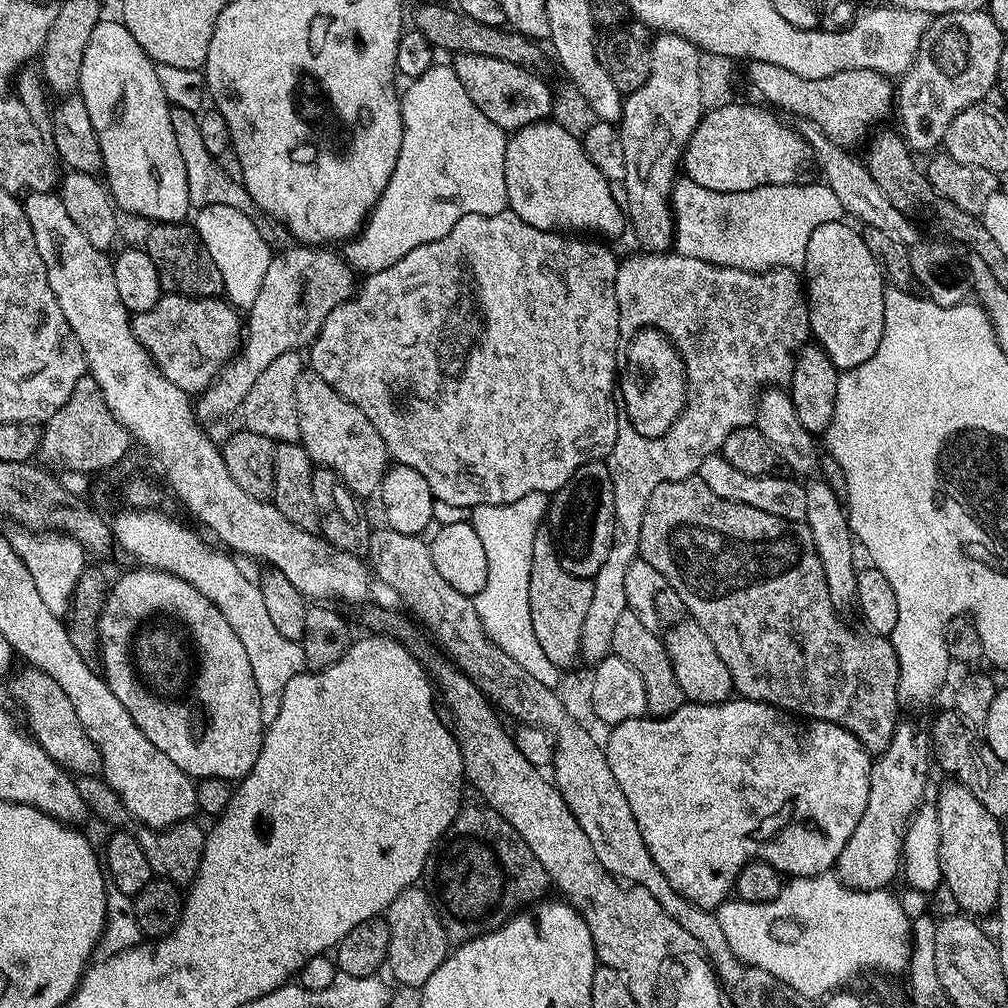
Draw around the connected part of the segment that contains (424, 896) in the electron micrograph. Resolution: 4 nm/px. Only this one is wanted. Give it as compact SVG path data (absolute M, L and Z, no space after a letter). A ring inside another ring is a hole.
M413 886L402 890L402 894L398 894L398 898L394 898L394 902L390 902L386 919L390 930L387 971L392 971L392 976L398 983L405 984L406 987L413 988L413 990L419 989L426 982L426 978L430 978L430 974L434 974L434 970L438 970L438 966L442 966L442 962L448 957L450 951L450 941L440 924L436 905L423 887Z

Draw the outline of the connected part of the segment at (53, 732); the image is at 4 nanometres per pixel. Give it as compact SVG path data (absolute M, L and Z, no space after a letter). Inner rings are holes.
M24 666L24 669L18 672L11 677L11 680L13 679L12 696L24 707L24 716L28 719L27 731L32 739L42 750L46 750L48 757L59 764L65 772L80 778L95 777L104 767L102 758L98 754L98 746L90 742L62 686L58 686L58 682L54 682L54 678L50 678L42 670L31 666Z

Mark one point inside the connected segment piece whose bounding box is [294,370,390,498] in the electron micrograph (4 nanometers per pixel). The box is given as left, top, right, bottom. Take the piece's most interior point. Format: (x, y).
(336, 434)

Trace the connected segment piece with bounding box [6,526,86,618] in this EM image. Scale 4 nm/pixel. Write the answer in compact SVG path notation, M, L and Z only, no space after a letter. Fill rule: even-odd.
M19 526L9 529L6 535L10 546L20 555L26 570L30 570L30 578L34 578L34 587L38 590L43 604L50 610L50 614L67 617L72 607L72 595L78 586L78 578L82 578L86 567L84 547L73 536L66 536L55 530L33 532L30 528Z

